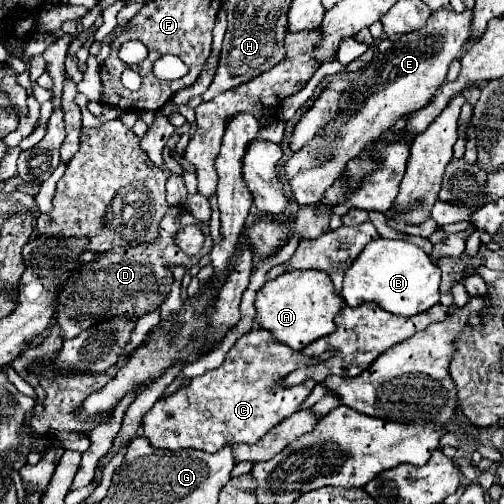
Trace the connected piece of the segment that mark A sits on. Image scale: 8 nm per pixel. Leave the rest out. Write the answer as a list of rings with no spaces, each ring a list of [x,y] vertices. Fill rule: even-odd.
[[[295,270],[263,284],[255,298],[255,322],[259,328],[269,330],[277,342],[293,350],[303,350],[317,338],[335,332],[333,318],[341,306],[343,298],[335,296],[333,282],[329,276],[325,276],[325,272]]]

